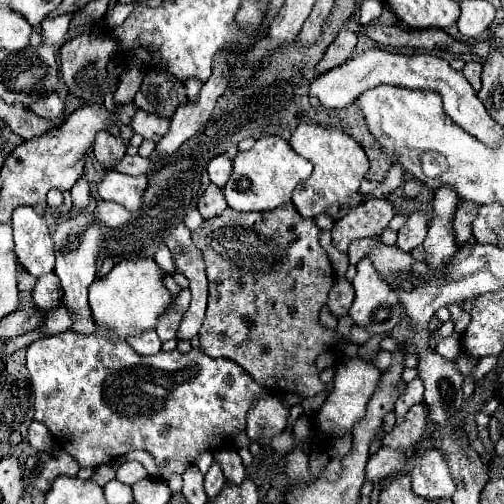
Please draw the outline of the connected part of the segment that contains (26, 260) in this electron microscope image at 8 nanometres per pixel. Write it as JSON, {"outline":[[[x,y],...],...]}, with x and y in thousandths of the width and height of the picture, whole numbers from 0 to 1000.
{"outline":[[[36,409],[24,425],[36,520],[67,548],[107,536],[107,488],[91,433],[63,409]]]}

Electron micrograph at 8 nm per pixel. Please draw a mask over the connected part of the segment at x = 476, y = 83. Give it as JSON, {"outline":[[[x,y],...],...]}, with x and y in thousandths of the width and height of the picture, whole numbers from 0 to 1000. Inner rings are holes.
{"outline":[[[925,123],[917,145],[925,159],[937,167],[937,175],[948,183],[952,179],[952,143],[956,143],[956,127],[952,123]]]}

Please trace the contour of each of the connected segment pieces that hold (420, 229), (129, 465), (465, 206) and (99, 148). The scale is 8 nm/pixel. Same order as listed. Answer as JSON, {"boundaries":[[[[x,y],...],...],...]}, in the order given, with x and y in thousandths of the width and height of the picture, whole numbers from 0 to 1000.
{"boundaries":[[[[829,417],[790,456],[790,484],[786,488],[802,500],[817,500],[825,488],[833,488],[841,480],[845,460],[849,460],[849,429],[837,417]]],[[[242,917],[234,929],[234,940],[230,940],[230,948],[254,964],[262,964],[266,956],[274,956],[290,944],[294,944],[294,937],[278,917]]],[[[913,397],[905,429],[901,429],[901,460],[905,460],[905,480],[921,484],[937,472],[937,440],[948,425],[948,405]]],[[[206,258],[190,266],[190,282],[187,282],[183,298],[187,298],[190,317],[194,317],[210,337],[226,333],[230,321],[250,306],[246,282],[242,282],[238,274],[222,270],[218,262],[206,262]]]]}

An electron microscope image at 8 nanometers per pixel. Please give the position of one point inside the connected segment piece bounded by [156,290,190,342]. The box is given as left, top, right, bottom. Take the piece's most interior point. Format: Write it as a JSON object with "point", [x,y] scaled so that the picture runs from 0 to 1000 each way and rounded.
{"point":[333,647]}

